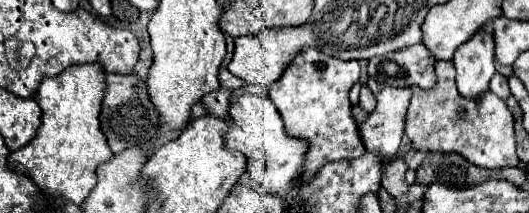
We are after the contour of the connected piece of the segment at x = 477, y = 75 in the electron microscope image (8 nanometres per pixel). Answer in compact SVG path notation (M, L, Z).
M479 30L471 40L457 48L453 66L457 70L459 94L475 100L477 96L483 96L495 74L493 38L485 30Z

